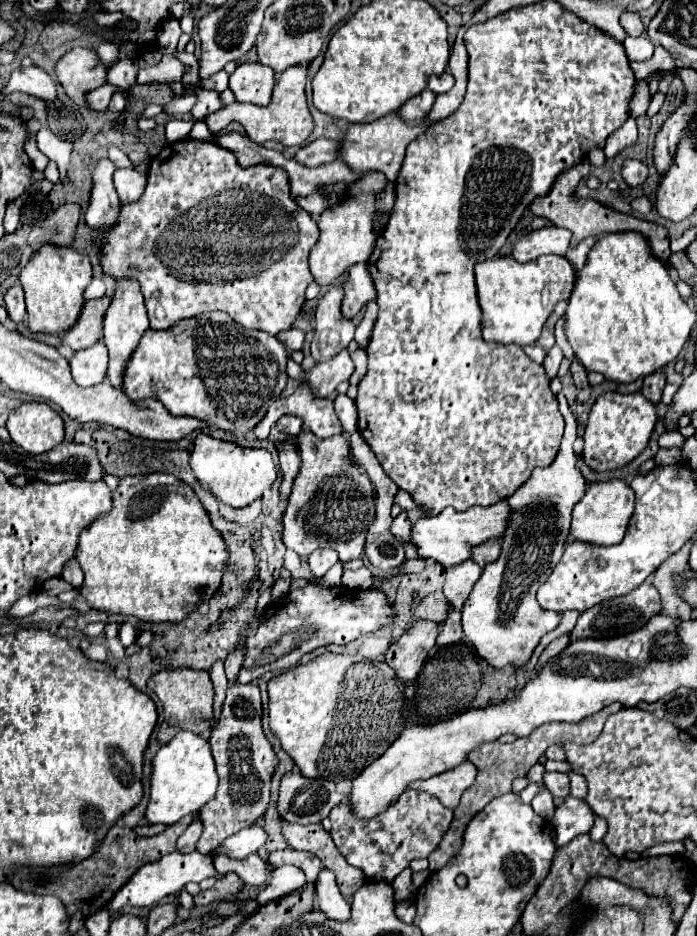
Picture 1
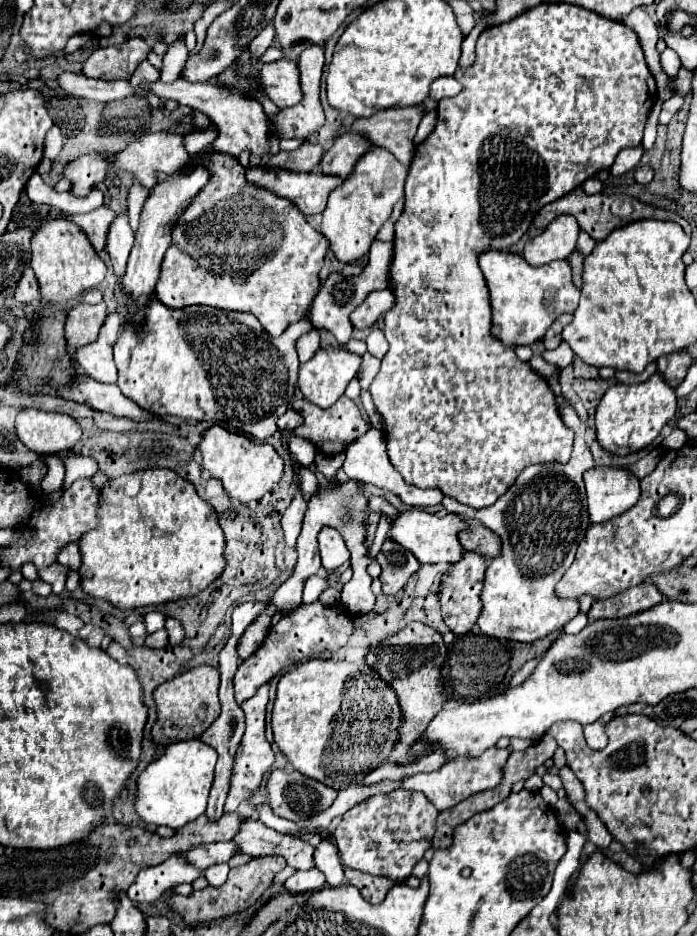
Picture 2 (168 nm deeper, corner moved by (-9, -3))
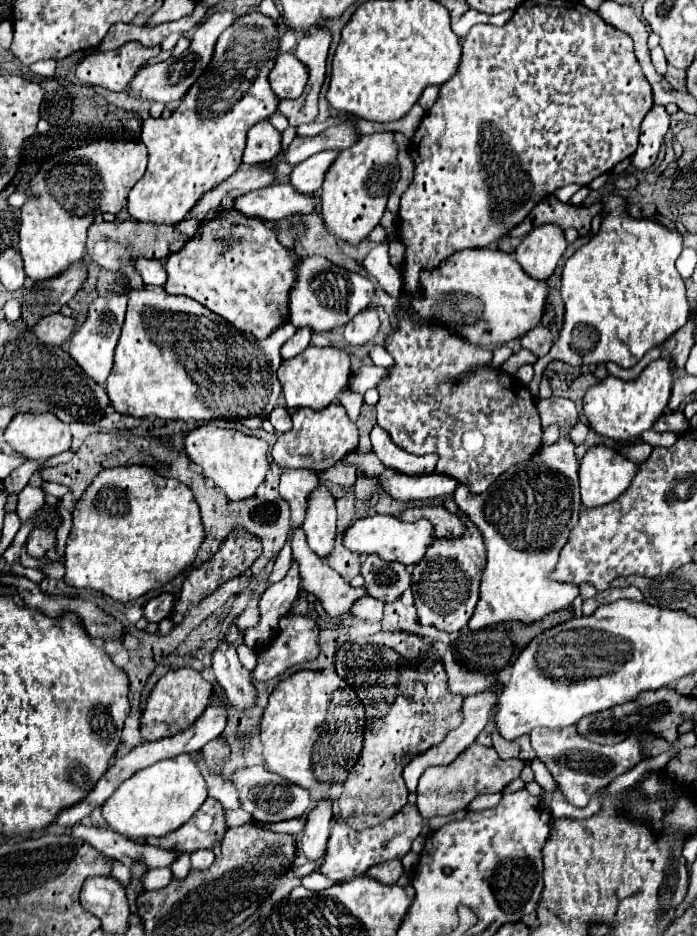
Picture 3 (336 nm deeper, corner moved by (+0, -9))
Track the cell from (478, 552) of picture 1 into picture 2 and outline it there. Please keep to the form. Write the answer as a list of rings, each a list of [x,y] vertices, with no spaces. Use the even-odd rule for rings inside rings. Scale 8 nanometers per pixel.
[[[472,523],[468,529],[458,533],[458,539],[466,551],[478,551],[480,555],[486,555],[492,559],[492,555],[498,555],[500,539],[490,529],[482,527],[480,523]]]

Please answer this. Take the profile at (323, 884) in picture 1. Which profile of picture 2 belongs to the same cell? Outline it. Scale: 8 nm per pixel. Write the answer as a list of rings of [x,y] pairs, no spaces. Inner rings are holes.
[[[322,837],[316,851],[314,851],[316,867],[326,875],[326,883],[330,887],[344,885],[344,869],[338,857],[338,847],[334,845],[332,837]]]

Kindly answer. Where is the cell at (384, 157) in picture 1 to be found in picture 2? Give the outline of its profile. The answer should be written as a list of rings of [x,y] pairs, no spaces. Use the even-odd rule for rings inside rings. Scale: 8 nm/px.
[[[346,133],[338,135],[332,145],[326,147],[322,161],[320,161],[320,171],[326,175],[338,175],[338,177],[348,177],[350,171],[354,169],[354,161],[362,157],[370,149],[368,139],[358,133]]]

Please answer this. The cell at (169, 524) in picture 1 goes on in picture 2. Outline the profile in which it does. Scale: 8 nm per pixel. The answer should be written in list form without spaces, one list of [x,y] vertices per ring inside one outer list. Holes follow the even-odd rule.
[[[170,469],[134,471],[110,479],[100,489],[98,523],[86,531],[80,541],[82,565],[80,585],[92,595],[110,601],[118,609],[136,609],[146,605],[160,605],[180,597],[196,595],[208,587],[224,571],[224,533],[218,525],[216,511],[198,497],[194,485]]]

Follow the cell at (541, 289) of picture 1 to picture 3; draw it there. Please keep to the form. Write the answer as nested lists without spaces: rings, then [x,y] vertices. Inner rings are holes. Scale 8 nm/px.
[[[465,249],[445,259],[435,271],[421,273],[423,299],[413,301],[415,313],[427,323],[441,321],[467,341],[497,349],[541,323],[551,287],[547,281],[529,277],[513,255],[497,249]]]

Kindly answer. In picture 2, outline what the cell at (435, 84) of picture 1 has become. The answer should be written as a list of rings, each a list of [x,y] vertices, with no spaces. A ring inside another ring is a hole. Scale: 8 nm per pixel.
[[[442,77],[442,79],[436,79],[430,87],[430,97],[434,101],[440,101],[444,97],[454,97],[462,91],[462,85],[454,79],[454,77]]]

